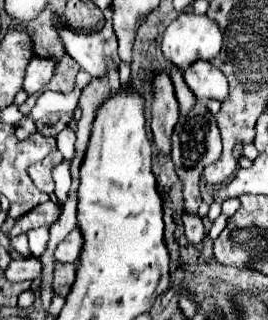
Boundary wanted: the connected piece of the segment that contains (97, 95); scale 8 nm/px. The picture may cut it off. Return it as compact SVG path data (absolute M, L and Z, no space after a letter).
M111 73L105 77L105 81L91 81L89 87L83 89L81 93L81 119L79 119L79 129L77 129L77 153L83 153L89 143L91 135L91 125L95 121L95 111L99 111L99 105L107 99L111 93L116 93L120 88L119 73Z

